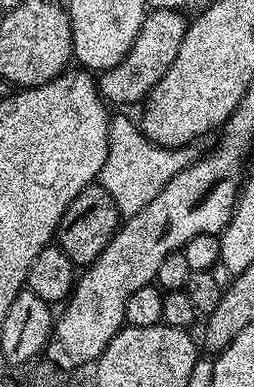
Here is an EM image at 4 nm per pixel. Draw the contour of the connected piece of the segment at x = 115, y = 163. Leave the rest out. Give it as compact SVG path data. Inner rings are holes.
M126 112L119 113L107 122L107 154L105 155L105 167L101 167L97 178L98 184L109 191L109 199L117 207L117 211L124 218L137 215L145 203L157 199L161 187L165 187L168 176L172 173L180 173L191 166L193 154L190 148L170 149L164 145L155 145L148 141L142 128L135 125L126 117Z

